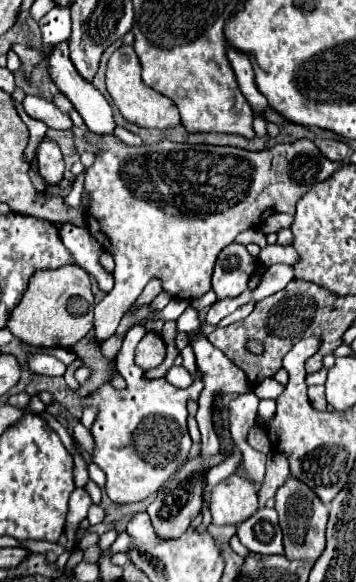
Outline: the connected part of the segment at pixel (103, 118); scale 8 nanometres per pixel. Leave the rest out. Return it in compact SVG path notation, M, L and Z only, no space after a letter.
M61 43L53 49L47 71L55 87L73 103L75 111L83 117L83 123L93 133L111 133L115 129L113 109L109 101L91 85L79 79L69 55L67 43Z

